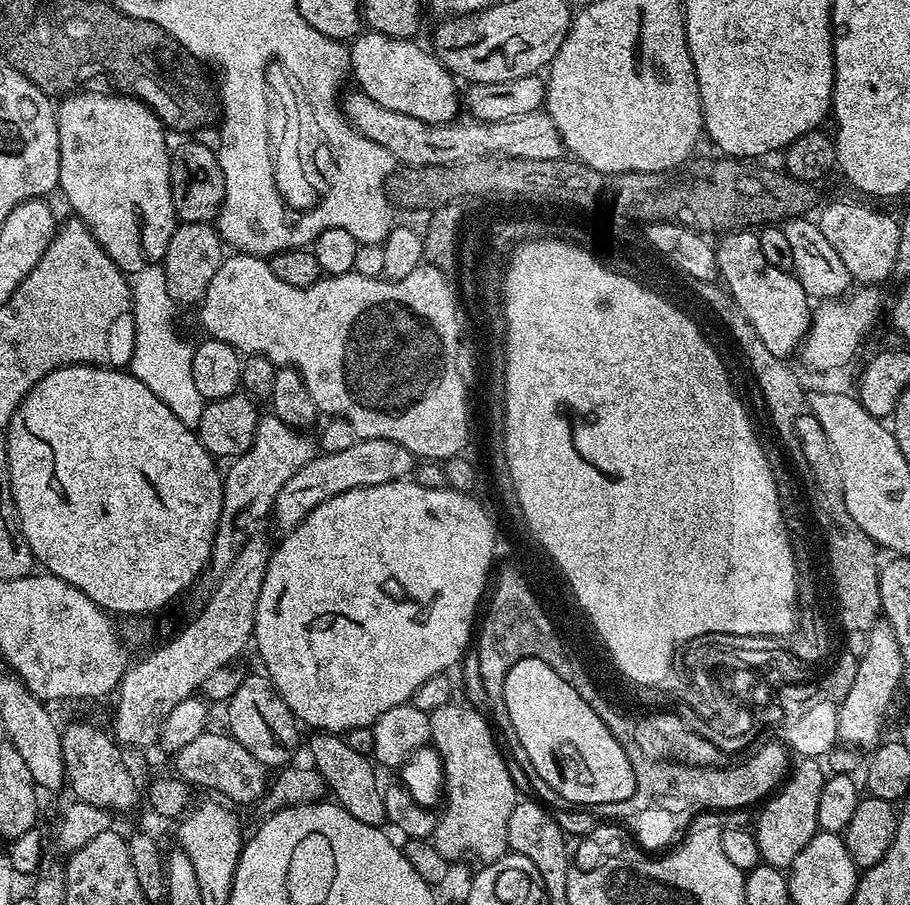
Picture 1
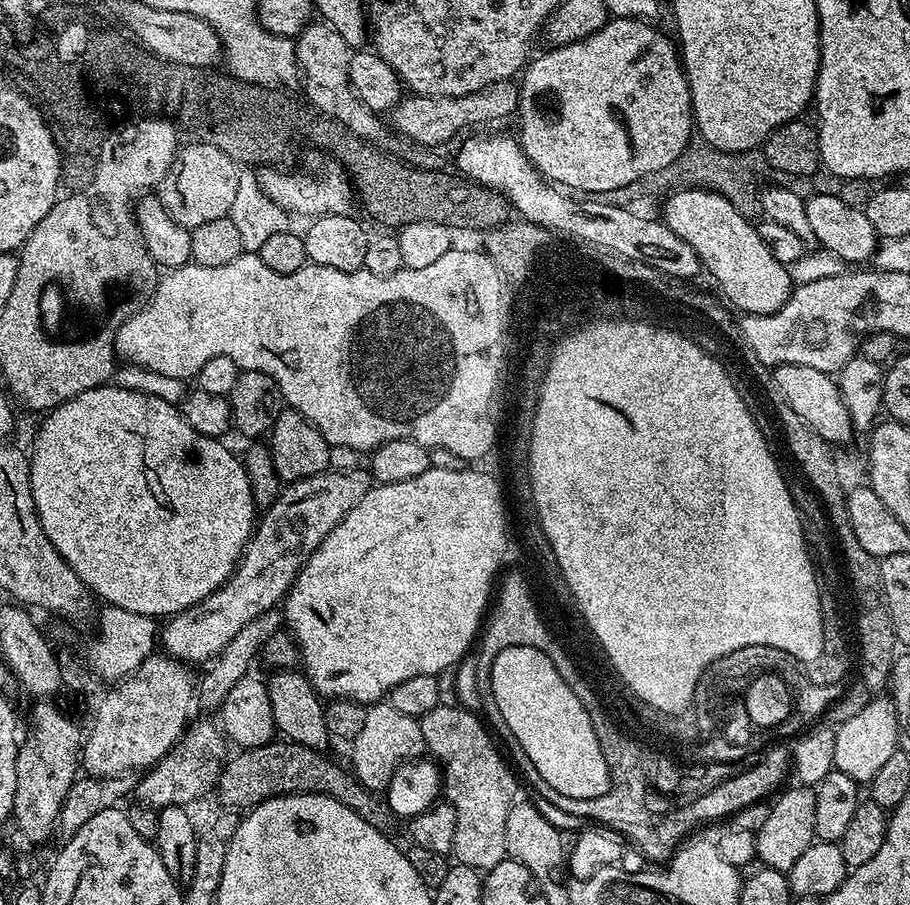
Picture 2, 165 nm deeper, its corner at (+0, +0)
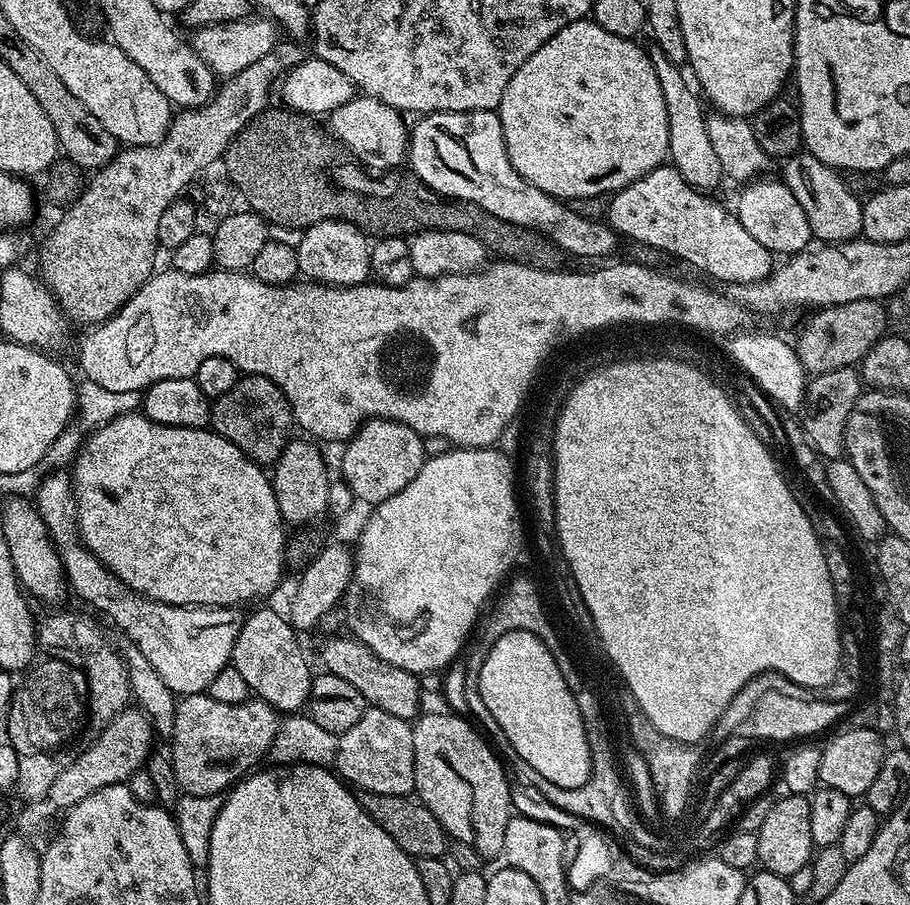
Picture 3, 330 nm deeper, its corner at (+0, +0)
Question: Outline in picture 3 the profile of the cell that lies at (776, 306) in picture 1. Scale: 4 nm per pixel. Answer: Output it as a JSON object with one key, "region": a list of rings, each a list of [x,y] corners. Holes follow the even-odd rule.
{"region":[[[661,166],[650,170],[609,199],[606,223],[617,237],[625,241],[637,240],[649,246],[656,246],[658,250],[669,252],[677,261],[685,260],[690,267],[705,272],[710,279],[721,280],[721,285],[754,284],[765,280],[774,267],[773,253],[768,252],[762,242],[755,240],[746,231],[746,226],[738,222],[735,211],[728,209],[727,212],[718,201],[711,200],[708,196],[711,195],[689,186],[676,168]]]}

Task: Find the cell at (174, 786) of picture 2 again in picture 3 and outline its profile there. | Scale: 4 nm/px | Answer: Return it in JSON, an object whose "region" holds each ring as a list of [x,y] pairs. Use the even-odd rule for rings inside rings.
{"region":[[[207,694],[183,697],[176,706],[170,737],[170,759],[177,785],[185,793],[205,798],[227,793],[236,781],[249,775],[247,772],[260,759],[263,761],[267,757],[281,721],[281,713],[259,698],[231,704],[218,702]]]}

